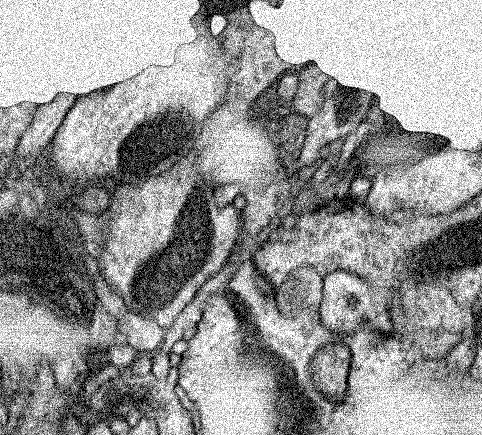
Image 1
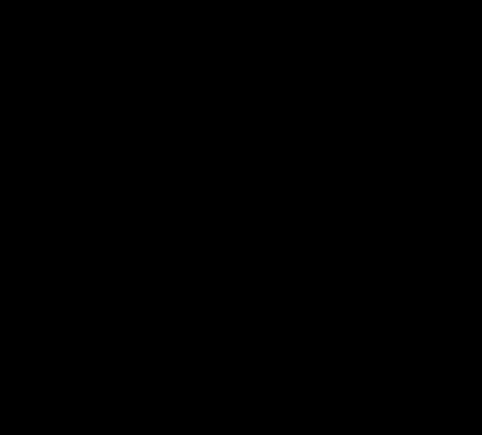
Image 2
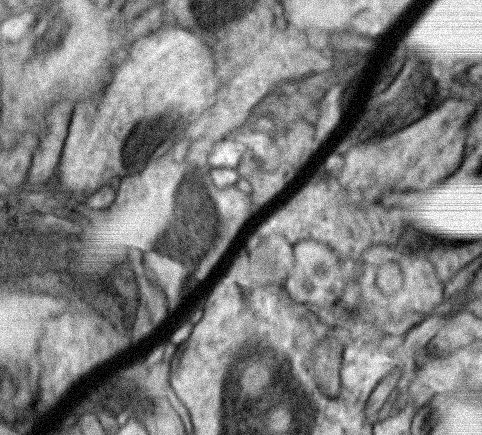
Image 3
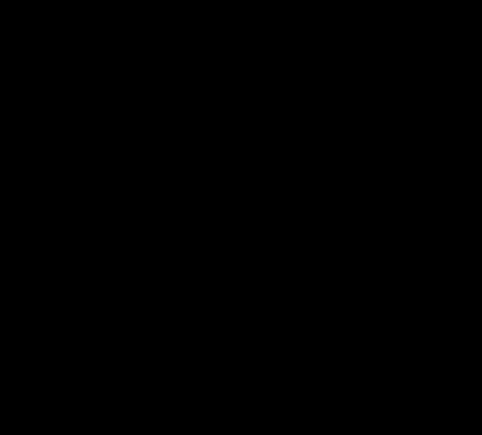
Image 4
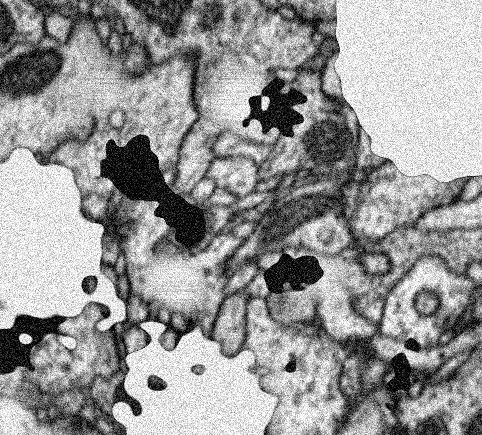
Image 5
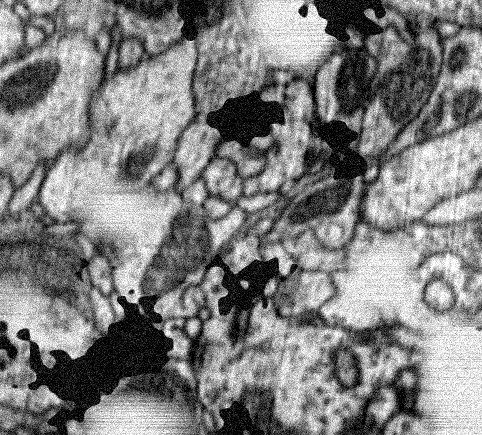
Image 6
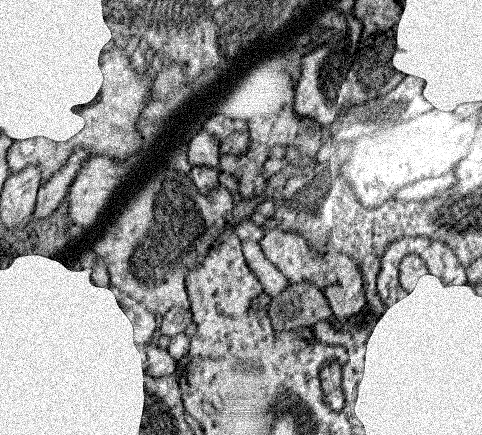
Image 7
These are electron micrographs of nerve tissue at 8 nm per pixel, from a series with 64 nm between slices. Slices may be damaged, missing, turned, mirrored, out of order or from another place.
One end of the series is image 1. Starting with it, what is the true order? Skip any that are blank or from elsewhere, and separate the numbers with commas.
1, 3, 7, 6, 5

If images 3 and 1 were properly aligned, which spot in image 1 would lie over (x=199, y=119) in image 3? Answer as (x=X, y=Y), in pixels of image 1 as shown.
(x=201, y=127)

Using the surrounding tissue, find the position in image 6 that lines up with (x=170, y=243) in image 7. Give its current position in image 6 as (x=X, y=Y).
(x=178, y=265)

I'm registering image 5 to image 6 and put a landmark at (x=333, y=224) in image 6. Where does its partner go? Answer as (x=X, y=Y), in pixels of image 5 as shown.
(x=325, y=228)

